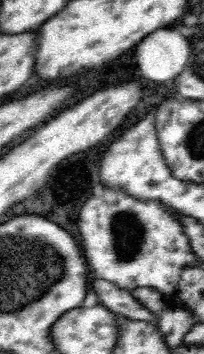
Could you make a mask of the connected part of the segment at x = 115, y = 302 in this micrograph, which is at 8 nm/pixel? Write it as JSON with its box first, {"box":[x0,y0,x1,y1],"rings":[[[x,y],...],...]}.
{"box":[93,281,158,323],"rings":[[[95,281],[93,289],[97,293],[101,293],[101,301],[105,301],[105,305],[109,305],[109,309],[113,309],[119,315],[125,315],[133,321],[150,321],[157,323],[158,314],[149,310],[147,306],[143,306],[135,296],[131,295],[125,289],[119,289],[117,285],[109,283],[109,281]]]}

